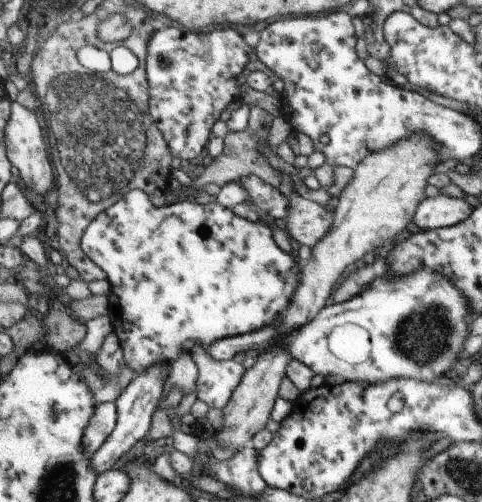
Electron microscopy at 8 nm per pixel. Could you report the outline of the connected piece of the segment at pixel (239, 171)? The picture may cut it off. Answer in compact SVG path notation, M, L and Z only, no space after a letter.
M260 106L251 107L248 130L228 134L224 139L225 146L223 151L212 158L209 166L204 169L204 172L200 174L195 181L189 184L190 186L188 188L200 190L203 189L206 184L218 184L218 186L221 187L239 178L244 178L244 176L250 176L250 174L256 174L256 176L262 177L268 184L279 187L282 184L283 173L278 174L278 172L274 170L274 166L268 162L268 158L266 158L266 156L260 152L260 148L258 148L260 140L268 140L272 120L274 120L274 116L272 116L270 112L262 110Z

